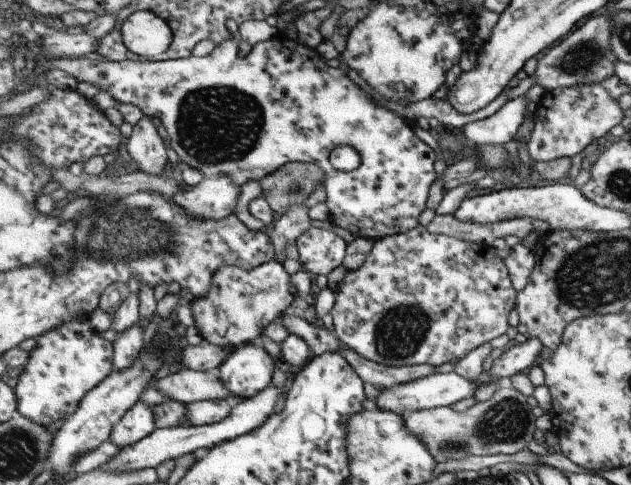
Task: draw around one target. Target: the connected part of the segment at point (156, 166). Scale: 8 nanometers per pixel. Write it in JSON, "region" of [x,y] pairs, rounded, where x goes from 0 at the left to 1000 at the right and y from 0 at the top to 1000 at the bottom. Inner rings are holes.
{"region":[[[230,239],[222,256],[211,260],[203,285],[201,311],[219,342],[219,353],[238,363],[254,363],[268,353],[263,297],[244,256],[246,247]]]}

